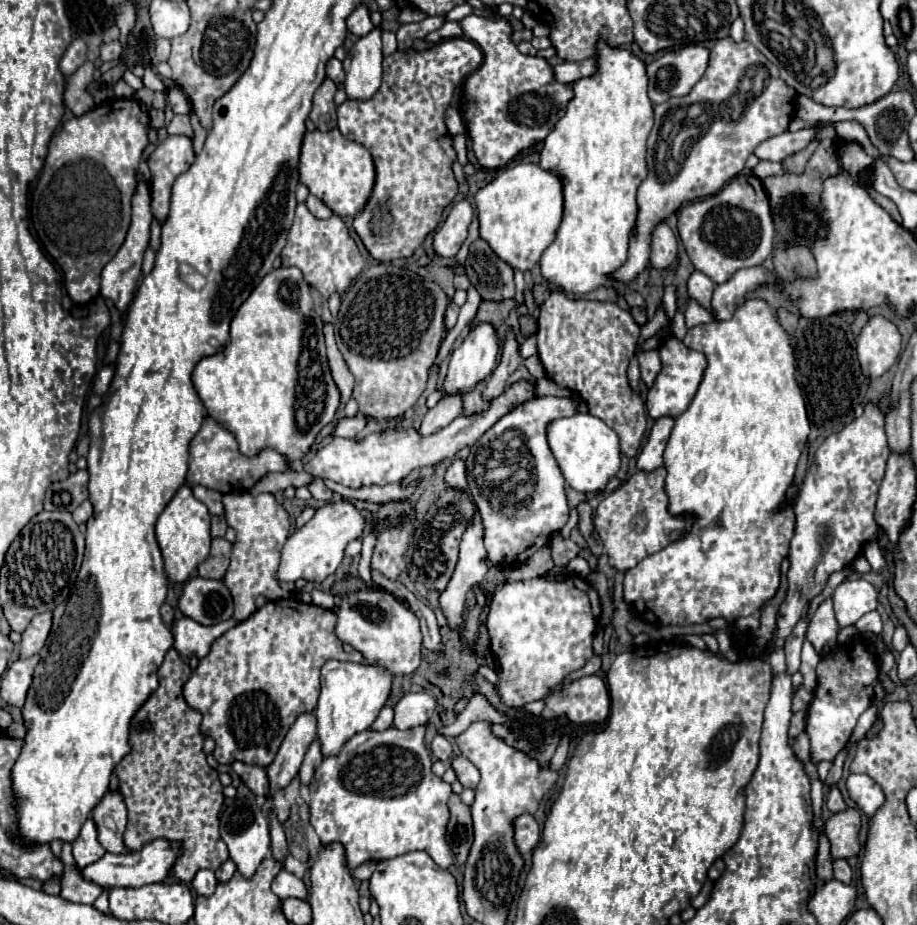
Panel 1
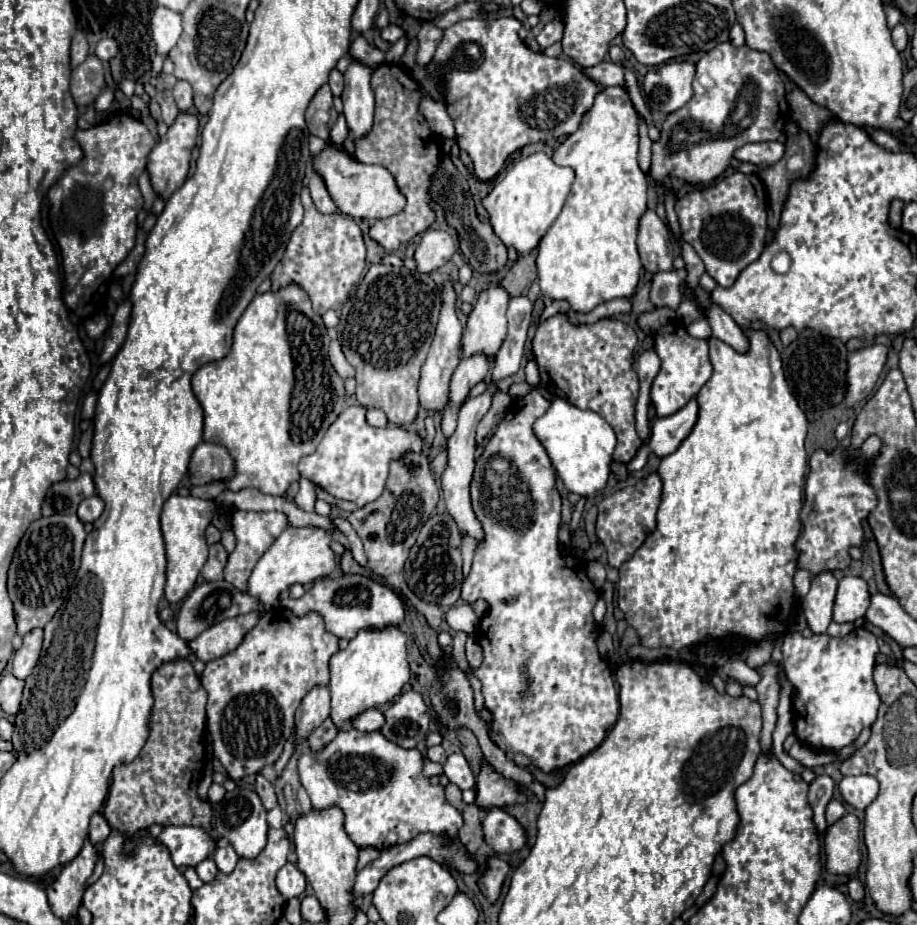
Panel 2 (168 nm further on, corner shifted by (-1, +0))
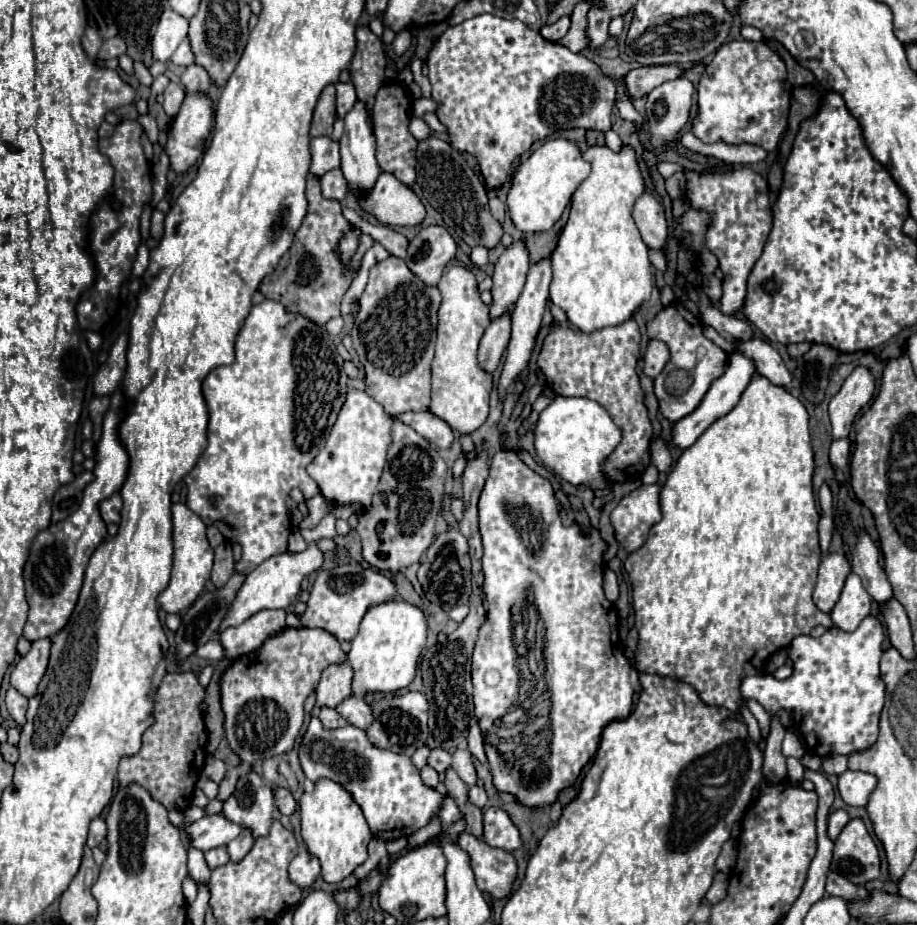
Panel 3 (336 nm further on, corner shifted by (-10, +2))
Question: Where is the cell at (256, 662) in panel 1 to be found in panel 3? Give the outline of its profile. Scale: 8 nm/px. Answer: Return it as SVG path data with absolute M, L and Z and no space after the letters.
M285 627L273 633L259 649L235 659L221 677L221 707L225 713L225 737L239 757L239 767L227 771L219 785L219 799L225 801L239 777L249 773L257 761L289 753L303 727L305 699L317 689L319 677L327 665L347 661L339 641L325 629Z

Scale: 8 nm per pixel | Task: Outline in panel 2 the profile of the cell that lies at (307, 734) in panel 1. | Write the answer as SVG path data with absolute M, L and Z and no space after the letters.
M326 685L314 687L300 703L296 711L296 729L298 729L298 743L306 741L310 731L318 727L330 715L330 689Z

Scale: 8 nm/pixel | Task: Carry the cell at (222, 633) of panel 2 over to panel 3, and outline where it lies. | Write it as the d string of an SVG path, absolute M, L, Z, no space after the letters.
M265 609L251 615L247 621L243 621L243 625L223 629L223 633L219 633L219 641L225 649L225 657L235 659L239 655L255 651L269 635L285 627L285 615L287 613L283 609L275 611Z

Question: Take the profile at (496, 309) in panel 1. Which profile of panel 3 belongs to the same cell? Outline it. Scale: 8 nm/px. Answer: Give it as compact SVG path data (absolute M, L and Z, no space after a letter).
M557 221L549 233L545 231L545 233L527 235L527 241L525 243L527 243L527 251L531 253L531 263L539 263L539 261L547 259L553 253L555 243L559 239L559 233L561 233L563 225L565 225L563 221Z

